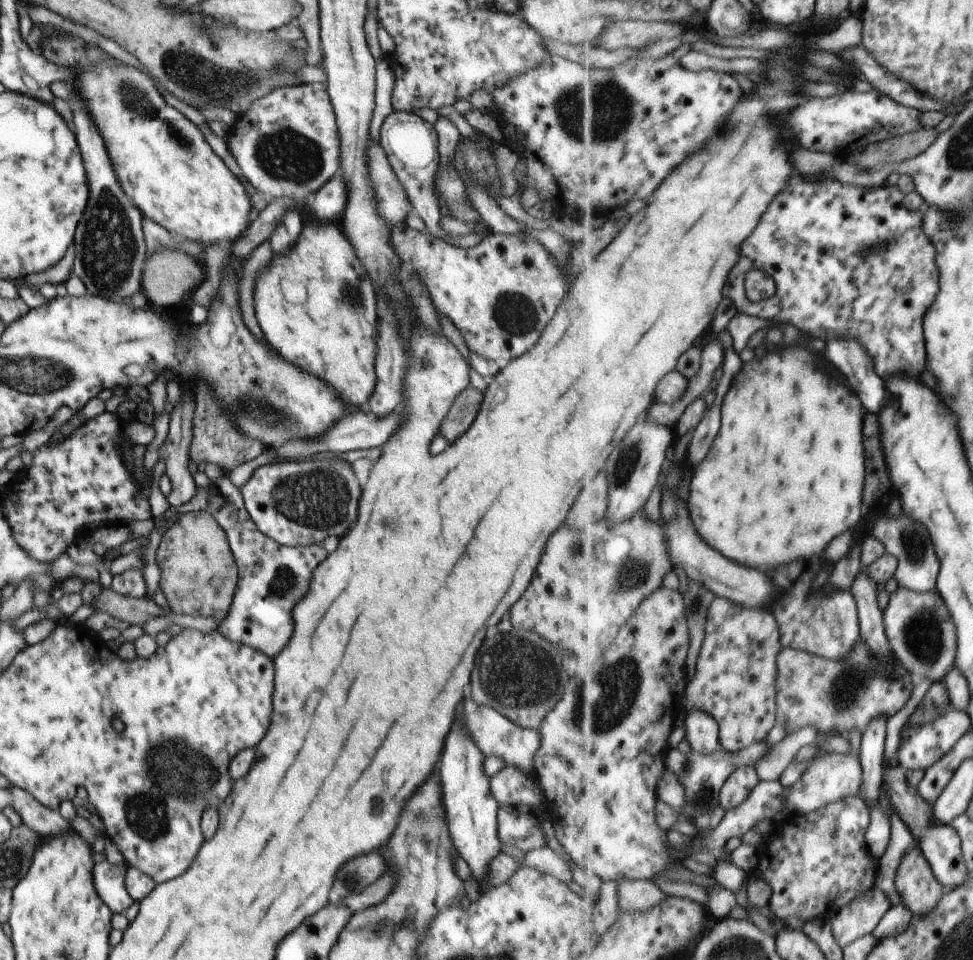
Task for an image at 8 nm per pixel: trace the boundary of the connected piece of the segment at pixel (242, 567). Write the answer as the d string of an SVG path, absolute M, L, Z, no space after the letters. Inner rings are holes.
M226 473L210 481L208 486L213 491L208 508L216 523L224 530L230 554L236 564L236 587L226 617L218 624L218 633L273 659L281 646L285 646L293 630L292 608L306 594L310 576L325 558L325 550L316 544L296 547L282 545L259 532L243 512L238 488L233 486Z

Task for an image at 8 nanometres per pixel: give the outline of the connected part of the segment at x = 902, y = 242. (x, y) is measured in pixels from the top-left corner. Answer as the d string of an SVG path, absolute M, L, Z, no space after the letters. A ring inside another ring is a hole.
M799 174L793 176L791 184L773 200L751 240L743 244L743 260L731 272L725 296L731 298L739 313L773 320L776 324L789 322L813 338L831 340L843 336L861 340L875 358L879 376L901 370L919 374L925 370L927 358L923 320L939 292L939 268L935 246L923 232L921 212L909 212L904 200L899 188L886 183L875 188L859 188L837 180L825 186L805 182ZM749 268L765 271L774 278L776 291L771 298L752 301L747 291Z

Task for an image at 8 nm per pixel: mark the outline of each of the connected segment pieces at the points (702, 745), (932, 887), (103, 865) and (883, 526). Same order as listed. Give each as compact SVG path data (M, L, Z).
M703 709L687 712L684 729L693 751L710 753L723 748L719 722Z
M913 844L907 848L895 877L895 887L901 902L915 915L929 914L947 892L935 876L924 852Z
M102 861L92 868L92 883L97 896L109 906L112 913L121 913L133 901L124 887L125 865L115 865Z
M905 514L897 520L893 518L879 518L872 523L871 536L877 537L884 542L886 552L898 558L898 569L896 570L896 580L898 586L907 587L917 592L929 592L937 584L937 574L939 574L939 558L933 548L933 540L927 532L925 526L913 522Z

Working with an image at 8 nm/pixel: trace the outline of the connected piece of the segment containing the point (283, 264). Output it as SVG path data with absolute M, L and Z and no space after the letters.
M323 222L303 224L297 242L287 252L273 256L254 284L254 315L265 340L274 350L293 366L331 384L347 404L357 406L365 402L375 382L375 294L367 272L361 270L359 260L355 260L353 248L347 244L341 230Z

